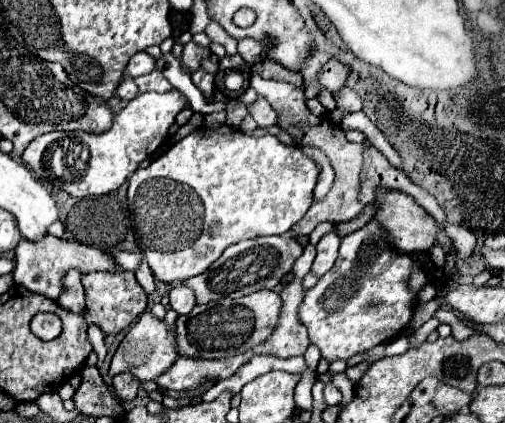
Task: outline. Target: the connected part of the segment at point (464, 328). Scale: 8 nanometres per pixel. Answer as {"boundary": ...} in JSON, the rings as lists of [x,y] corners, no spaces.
{"boundary":[[[437,309],[435,317],[437,317],[437,319],[441,319],[441,321],[445,321],[445,323],[449,323],[449,325],[451,325],[451,329],[453,329],[453,333],[451,333],[451,335],[453,335],[455,339],[459,339],[459,341],[467,339],[469,335],[477,335],[477,333],[479,333],[475,327],[471,327],[471,325],[463,323],[463,321],[461,321],[461,319],[457,319],[453,313],[447,313],[447,311],[443,311],[443,309]]]}

